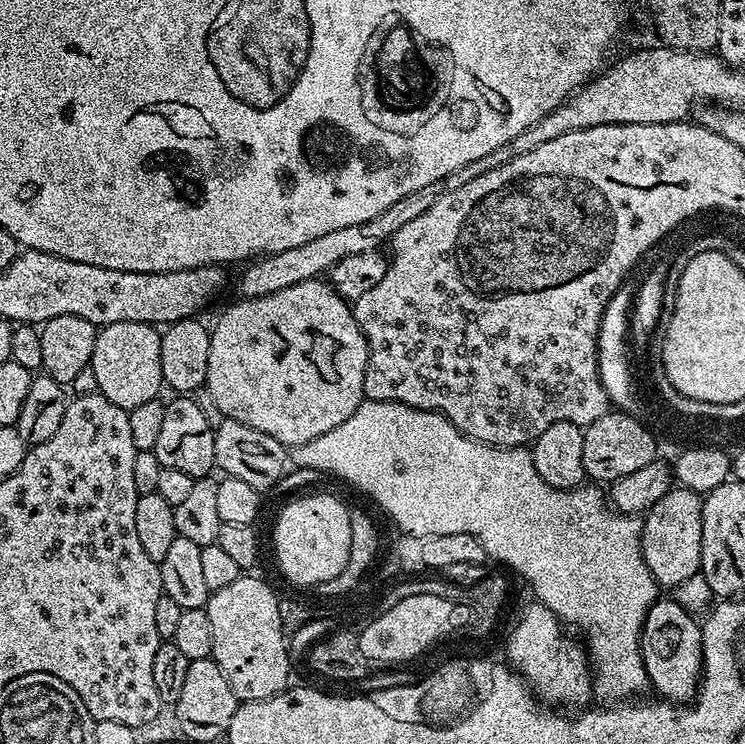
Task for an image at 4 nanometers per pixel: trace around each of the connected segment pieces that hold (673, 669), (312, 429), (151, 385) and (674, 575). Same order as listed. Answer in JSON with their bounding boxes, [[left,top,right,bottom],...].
[[640,598,704,702],[206,278,368,446],[91,322,165,409],[640,486,702,589]]

